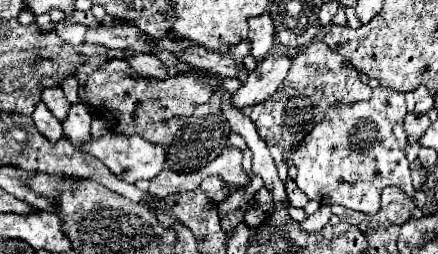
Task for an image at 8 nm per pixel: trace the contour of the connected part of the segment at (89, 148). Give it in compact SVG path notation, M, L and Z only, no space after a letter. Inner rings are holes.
M106 134L102 140L98 142L90 142L82 148L84 152L96 156L100 162L104 162L116 176L120 176L120 180L124 182L138 182L138 180L152 180L154 176L158 176L164 168L166 162L166 148L162 144L152 144L146 142L140 136L118 136L118 134Z

